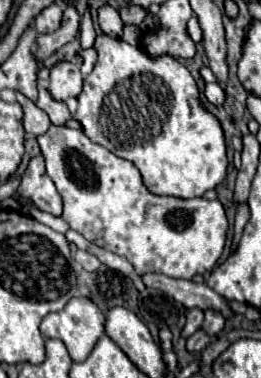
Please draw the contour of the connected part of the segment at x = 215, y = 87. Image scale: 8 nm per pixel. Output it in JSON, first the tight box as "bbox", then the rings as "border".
{"bbox":[205,82,225,106],"border":[[[219,82],[207,84],[207,86],[205,86],[205,96],[207,96],[207,100],[209,100],[211,104],[215,104],[215,106],[221,106],[221,104],[225,102],[225,90],[221,88]]]}

